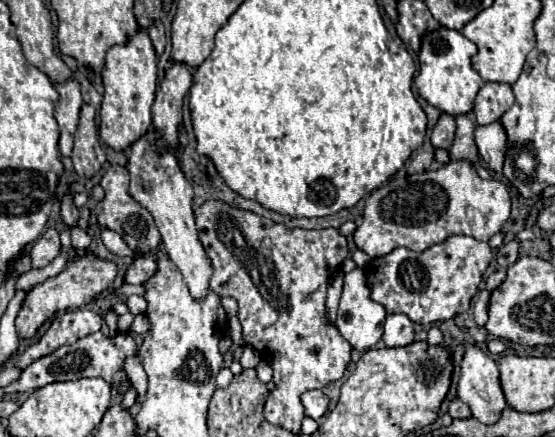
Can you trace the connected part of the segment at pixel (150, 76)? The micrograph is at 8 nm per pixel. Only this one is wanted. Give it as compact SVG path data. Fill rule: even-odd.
M144 30L132 36L126 44L112 46L108 50L102 82L104 100L100 108L100 140L116 152L122 152L130 148L140 136L144 136L152 124L150 106L156 92L156 54Z

